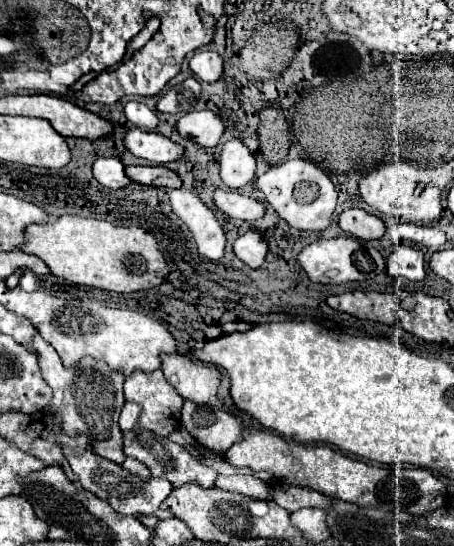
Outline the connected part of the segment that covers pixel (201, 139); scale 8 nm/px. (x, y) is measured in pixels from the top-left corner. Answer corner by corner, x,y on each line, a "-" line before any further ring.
191,111
177,121
177,131
181,137
191,139
201,147
215,147
223,135
221,119
211,111

